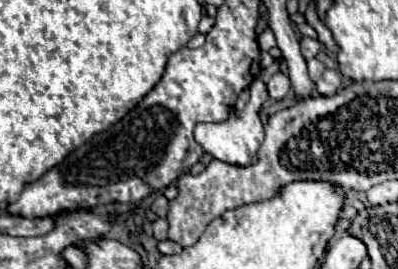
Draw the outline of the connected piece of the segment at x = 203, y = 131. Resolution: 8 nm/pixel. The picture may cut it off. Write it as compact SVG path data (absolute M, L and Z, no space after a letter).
M259 81L259 85L251 85L251 99L245 105L245 109L241 113L233 111L225 121L221 123L197 123L193 129L195 141L207 151L211 153L215 159L233 163L233 165L249 165L257 159L257 149L263 141L263 125L259 119L259 107L263 105L263 101L267 99L267 89L265 83Z

